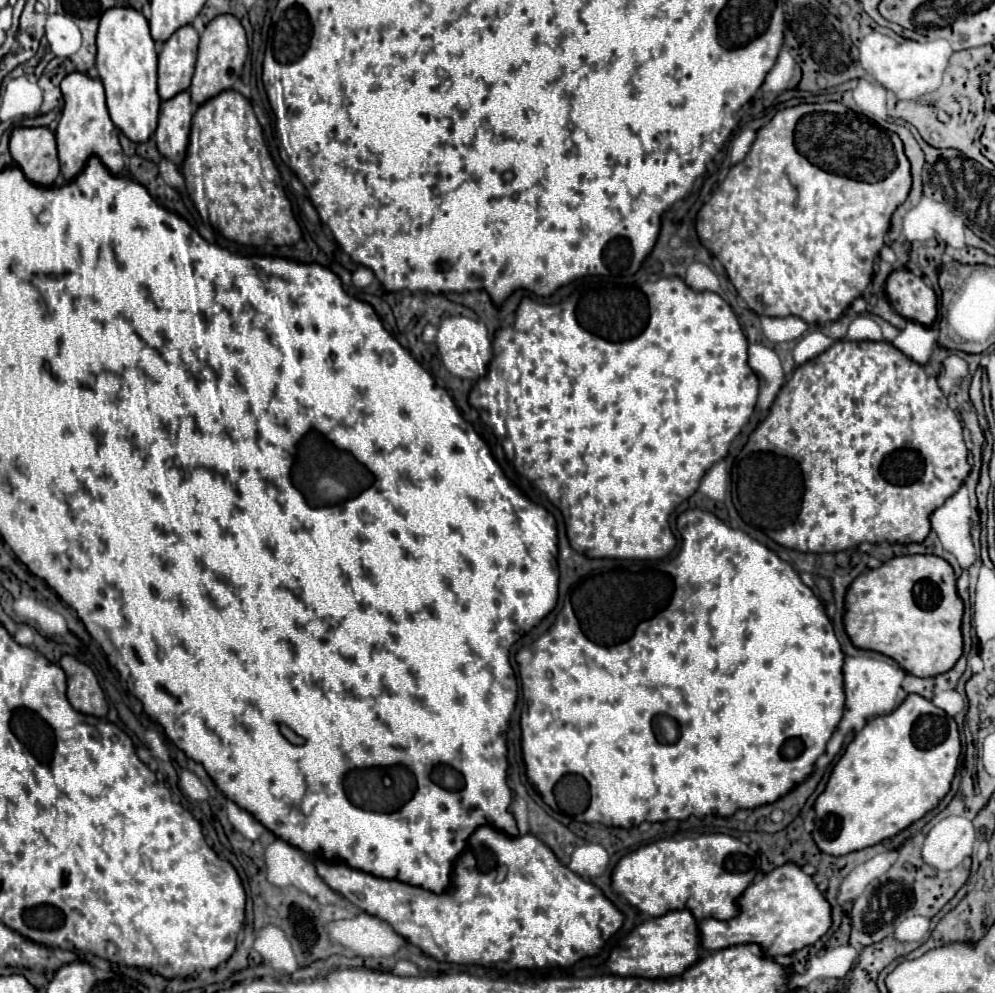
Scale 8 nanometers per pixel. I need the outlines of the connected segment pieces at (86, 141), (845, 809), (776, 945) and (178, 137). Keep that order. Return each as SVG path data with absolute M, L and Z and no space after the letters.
M70 73L62 81L62 95L64 95L64 109L56 129L56 145L58 145L58 159L60 159L60 173L66 181L72 181L88 163L90 157L98 157L112 175L120 175L124 167L122 147L118 143L118 131L110 121L104 87L96 79L90 79L84 73Z
M908 695L904 703L892 713L874 717L848 745L840 761L834 765L824 793L816 799L814 809L818 821L816 829L812 831L816 845L824 853L838 857L898 835L908 825L932 811L950 791L960 751L960 733L954 717L920 695Z
M786 863L766 873L738 897L740 915L730 921L704 919L700 923L702 947L708 951L726 949L742 943L758 943L768 957L790 955L818 941L832 925L832 909L814 879L798 865Z
M186 91L178 93L168 101L162 101L160 105L158 129L154 133L154 141L160 155L170 159L178 167L182 167L186 157L190 139L190 121L194 113L196 105L192 105L192 99Z

